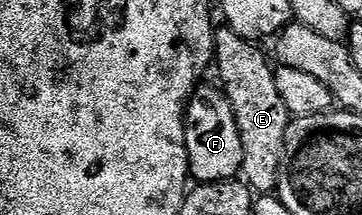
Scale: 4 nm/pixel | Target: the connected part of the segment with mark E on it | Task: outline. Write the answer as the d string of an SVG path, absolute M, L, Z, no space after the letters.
M227 26L218 27L214 31L213 46L215 68L221 71L220 87L233 108L237 129L241 135L241 172L243 177L245 176L244 183L254 193L272 193L277 187L277 179L281 173L281 154L285 151L285 137L289 134L291 119L287 106L275 86L274 69L269 69L269 64L265 61L264 54L257 49L260 47L256 43L244 40Z

